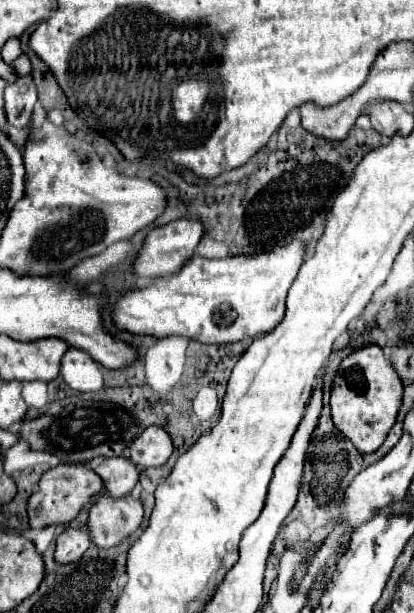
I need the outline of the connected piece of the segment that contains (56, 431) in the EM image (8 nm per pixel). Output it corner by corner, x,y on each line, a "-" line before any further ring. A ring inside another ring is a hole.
77,401
77,403
67,403
57,415
45,413
39,415
33,421
25,421
21,427
21,439
29,443
31,449
37,451
49,451
57,455
61,461
87,461
93,457
113,457
113,455
123,455
125,447
139,435
139,425
133,417
133,413
121,405
107,403
107,401

